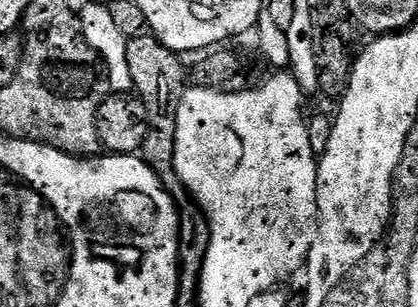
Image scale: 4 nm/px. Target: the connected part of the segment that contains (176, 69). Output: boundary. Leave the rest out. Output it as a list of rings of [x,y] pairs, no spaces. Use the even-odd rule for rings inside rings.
[[[143,32],[138,35],[137,38],[129,39],[126,43],[126,72],[128,75],[129,85],[132,87],[133,93],[137,94],[141,98],[142,103],[145,104],[147,112],[150,115],[150,135],[144,140],[140,151],[140,157],[146,165],[152,168],[152,172],[160,180],[160,184],[166,190],[166,194],[174,205],[178,207],[180,211],[180,218],[183,223],[186,222],[192,229],[203,229],[204,218],[200,213],[197,205],[192,204],[192,199],[189,194],[186,193],[186,186],[178,179],[178,174],[174,170],[174,111],[178,109],[178,100],[182,96],[184,87],[188,82],[188,74],[182,71],[182,62],[175,51],[169,50],[166,45],[160,41],[160,39],[154,37],[149,32]]]

